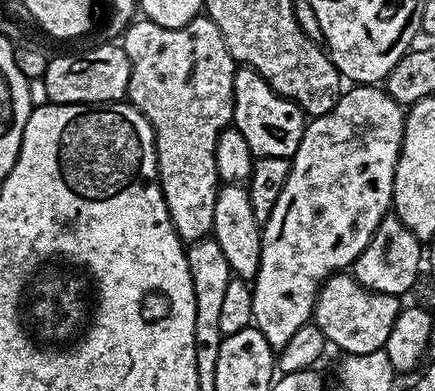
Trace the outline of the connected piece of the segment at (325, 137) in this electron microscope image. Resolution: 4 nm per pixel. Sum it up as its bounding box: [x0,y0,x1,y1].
[252,86,405,350]

